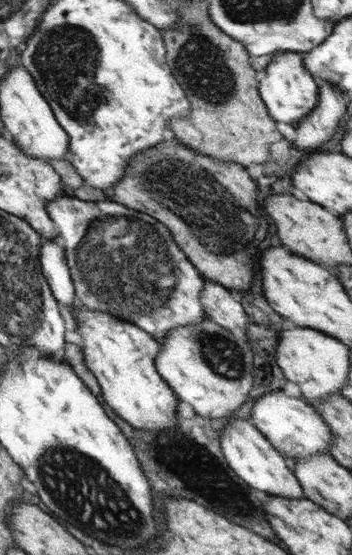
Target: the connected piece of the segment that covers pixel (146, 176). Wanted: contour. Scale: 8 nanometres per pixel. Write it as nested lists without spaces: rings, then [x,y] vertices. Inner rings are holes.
[[[166,140],[162,146],[136,154],[126,166],[124,180],[112,189],[100,190],[84,182],[84,186],[74,190],[71,195],[83,201],[116,201],[132,210],[152,215],[166,225],[180,250],[190,259],[202,278],[217,282],[226,290],[234,289],[244,293],[252,286],[257,260],[261,256],[260,244],[269,227],[266,221],[268,216],[260,204],[257,188],[256,180],[248,175],[244,166],[197,153],[177,140]]]

